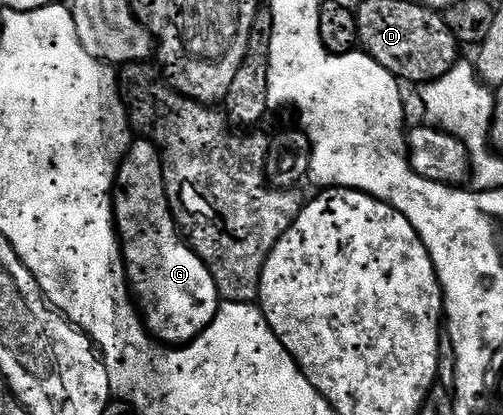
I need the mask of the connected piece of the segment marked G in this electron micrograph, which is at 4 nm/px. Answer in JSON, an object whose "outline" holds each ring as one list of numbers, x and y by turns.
{"outline":[[134,140,126,159,118,168,118,179,114,182,114,225,118,240,122,243,122,259,126,262,126,281,130,284,131,295,141,313,147,330,163,344,189,344,199,338,212,324,220,299,212,272,200,260,200,256,184,241,170,205,166,199,162,156,151,142]]}

